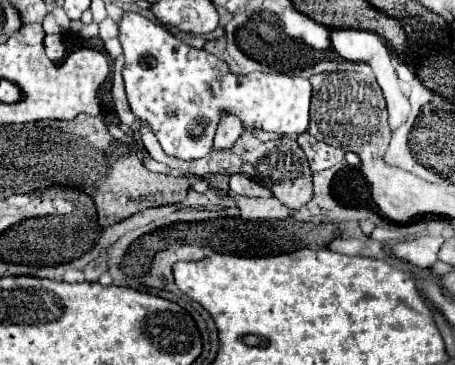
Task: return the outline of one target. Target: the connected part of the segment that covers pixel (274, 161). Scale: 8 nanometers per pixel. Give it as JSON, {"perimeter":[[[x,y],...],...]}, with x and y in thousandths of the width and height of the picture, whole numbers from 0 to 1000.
{"perimeter":[[[303,326],[303,359],[308,359],[308,381],[321,397],[321,408],[330,414],[330,425],[343,441],[369,452],[382,474],[413,474],[413,479],[435,479],[435,485],[462,479],[462,474],[466,479],[475,479],[475,474],[492,474],[492,479],[536,474],[545,485],[558,485],[558,496],[571,496],[571,507],[589,512],[602,529],[602,540],[615,545],[620,562],[629,562],[633,573],[659,573],[690,540],[686,468],[677,458],[677,441],[673,441],[659,397],[642,375],[620,375],[620,381],[602,381],[602,386],[571,386],[545,353],[536,353],[527,381],[505,408],[466,408],[444,436],[400,441],[400,436],[382,436],[382,430],[360,425],[352,392],[343,386],[338,359],[312,326]]]}

